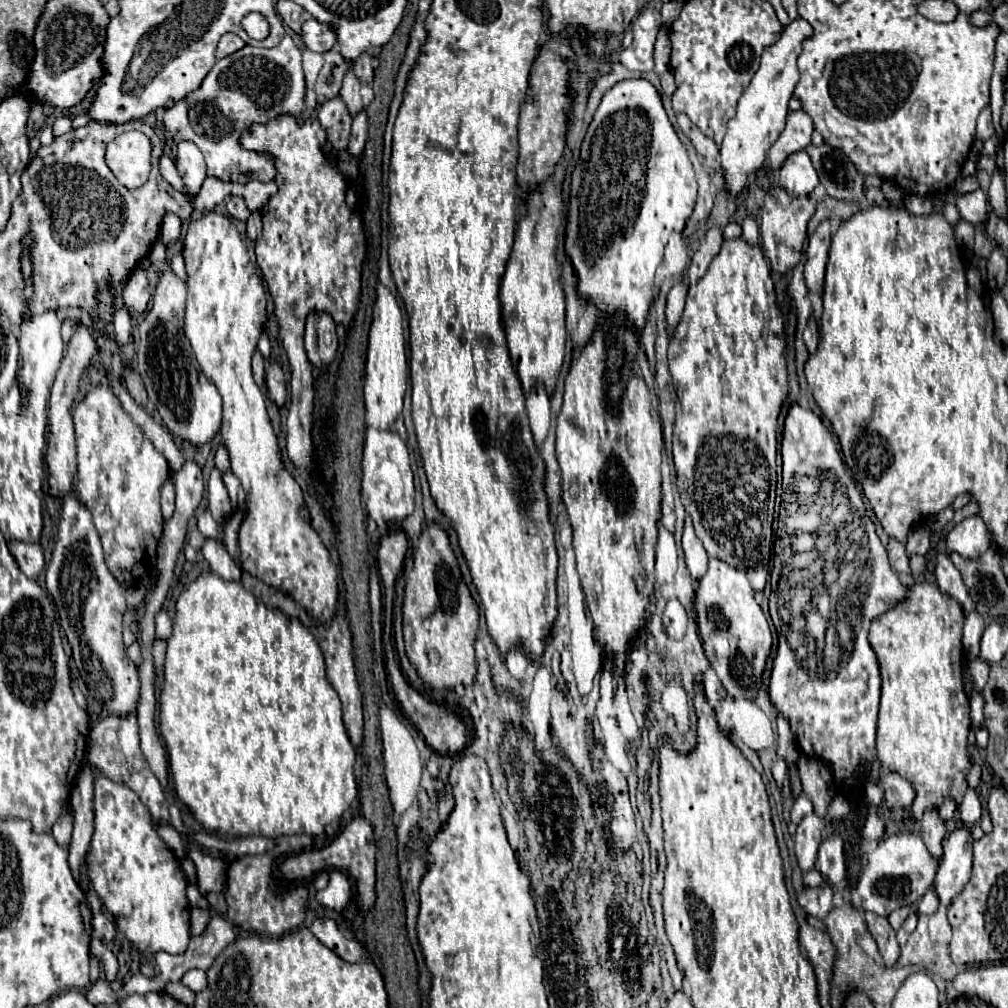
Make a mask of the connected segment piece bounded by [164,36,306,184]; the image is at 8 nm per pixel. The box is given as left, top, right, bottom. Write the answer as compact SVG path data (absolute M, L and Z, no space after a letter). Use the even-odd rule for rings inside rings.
M286 36L270 50L244 46L218 60L204 78L204 88L188 94L174 108L166 110L164 126L174 142L190 140L202 150L208 164L208 176L238 184L246 184L250 180L270 182L276 176L274 158L270 154L244 150L240 146L240 134L244 134L252 122L270 122L280 114L300 114L304 110L304 96L306 84L302 52L296 42ZM220 114L226 118L220 118Z

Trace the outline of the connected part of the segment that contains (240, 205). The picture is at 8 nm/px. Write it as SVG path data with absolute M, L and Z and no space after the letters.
M230 196L230 200L226 202L226 210L230 212L232 218L238 218L238 220L248 220L250 216L250 210L242 196Z

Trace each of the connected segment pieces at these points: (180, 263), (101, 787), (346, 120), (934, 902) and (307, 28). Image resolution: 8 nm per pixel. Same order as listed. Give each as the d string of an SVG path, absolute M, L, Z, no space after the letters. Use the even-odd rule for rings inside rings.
M174 256L174 258L170 258L170 268L172 268L172 272L180 278L180 280L188 280L188 274L186 274L186 266L184 266L184 258L182 256Z
M106 776L94 782L94 836L86 856L90 880L96 888L106 910L114 916L118 932L122 932L142 952L168 952L182 954L190 940L190 904L186 898L186 878L180 862L172 850L158 838L148 808L140 802L138 794L128 786L120 786Z
M336 96L334 100L328 100L320 106L318 122L320 122L320 126L324 126L324 130L328 134L328 142L336 150L346 150L352 118L350 118L350 112L344 106L344 100L340 96Z
M934 886L924 894L924 898L918 904L918 912L920 914L934 914L938 910L938 894L934 890Z
M308 18L304 22L300 36L308 50L320 52L320 54L332 50L332 46L336 44L336 32L332 30L332 26L324 24L324 22L316 22L314 18Z

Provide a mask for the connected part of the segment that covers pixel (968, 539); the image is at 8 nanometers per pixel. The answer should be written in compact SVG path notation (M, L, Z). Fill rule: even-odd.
M970 516L954 526L954 530L946 536L946 548L950 552L958 552L966 558L980 558L986 550L994 548L992 534L980 516Z

